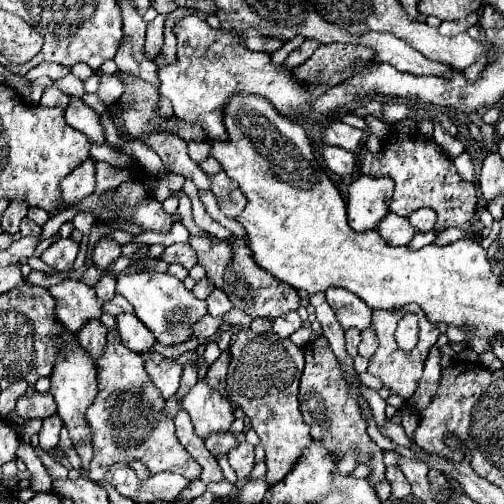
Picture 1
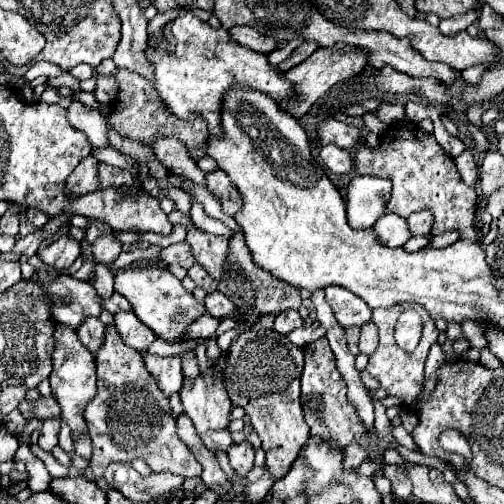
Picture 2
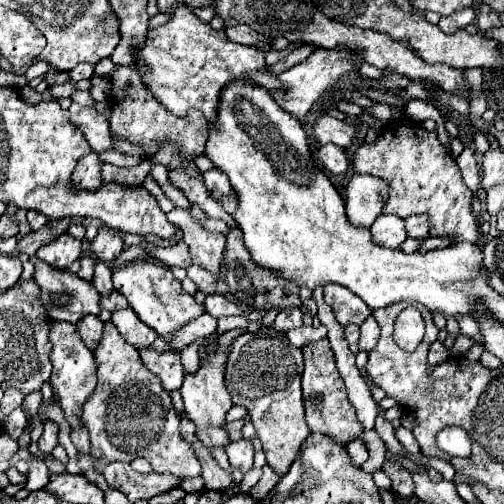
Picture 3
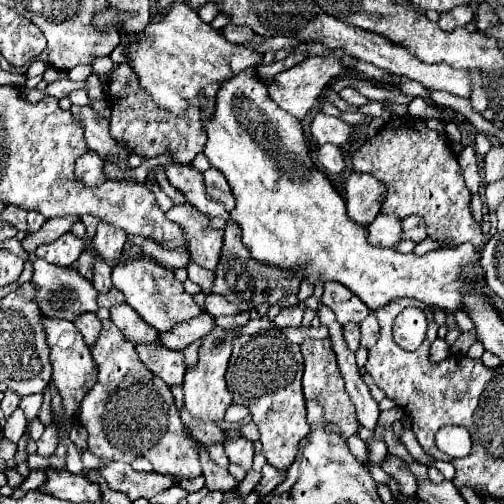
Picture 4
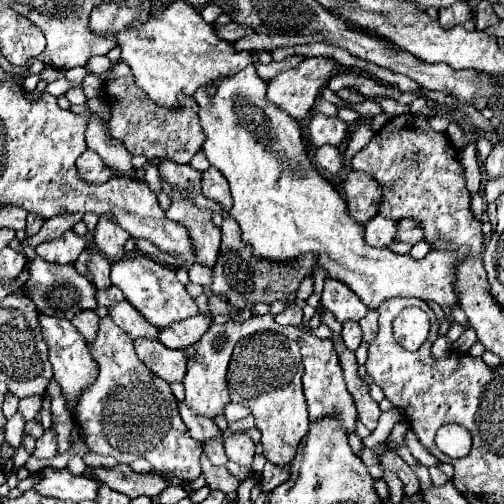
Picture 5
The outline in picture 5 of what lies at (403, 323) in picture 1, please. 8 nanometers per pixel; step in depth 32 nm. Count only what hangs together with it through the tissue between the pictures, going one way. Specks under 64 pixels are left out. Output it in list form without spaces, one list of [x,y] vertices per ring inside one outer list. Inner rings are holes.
[[[404,308],[393,323],[395,340],[404,350],[416,350],[428,338],[428,316],[420,308]]]

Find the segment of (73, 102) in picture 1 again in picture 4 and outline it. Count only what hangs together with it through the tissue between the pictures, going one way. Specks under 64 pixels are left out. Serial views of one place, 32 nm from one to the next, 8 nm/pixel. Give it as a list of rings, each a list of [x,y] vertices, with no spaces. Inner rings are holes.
[[[72,104],[70,112],[76,120],[82,122],[84,132],[86,132],[86,142],[88,142],[90,150],[98,152],[100,156],[118,156],[120,160],[124,160],[128,156],[128,152],[110,136],[106,118],[98,116],[90,106]]]

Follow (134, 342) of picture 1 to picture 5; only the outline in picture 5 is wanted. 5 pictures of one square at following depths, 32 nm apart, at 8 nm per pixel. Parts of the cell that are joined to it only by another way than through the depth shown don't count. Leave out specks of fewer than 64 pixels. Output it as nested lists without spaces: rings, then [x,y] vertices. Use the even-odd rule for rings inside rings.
[[[122,300],[120,304],[114,304],[110,308],[110,316],[112,316],[114,324],[118,324],[132,340],[138,340],[138,338],[158,338],[158,334],[160,334],[160,330],[152,328],[140,316],[140,312],[136,312],[136,308],[132,308],[126,300]]]

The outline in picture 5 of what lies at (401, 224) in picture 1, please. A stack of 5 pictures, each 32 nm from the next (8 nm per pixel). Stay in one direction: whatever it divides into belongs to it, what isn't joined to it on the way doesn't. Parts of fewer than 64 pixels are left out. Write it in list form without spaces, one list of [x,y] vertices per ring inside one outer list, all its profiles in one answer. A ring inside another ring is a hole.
[[[374,216],[368,224],[364,224],[366,230],[366,242],[370,246],[388,246],[394,242],[396,232],[398,232],[398,222],[384,218],[384,216]]]

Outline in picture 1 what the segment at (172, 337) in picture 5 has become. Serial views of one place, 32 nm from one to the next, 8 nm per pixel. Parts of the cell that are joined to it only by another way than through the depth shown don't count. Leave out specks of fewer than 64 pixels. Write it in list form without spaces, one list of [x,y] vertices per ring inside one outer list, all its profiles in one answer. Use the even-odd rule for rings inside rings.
[[[206,314],[196,326],[194,326],[194,336],[198,340],[208,340],[212,334],[216,334],[220,330],[220,326],[224,324],[222,318],[214,318],[210,314]]]

